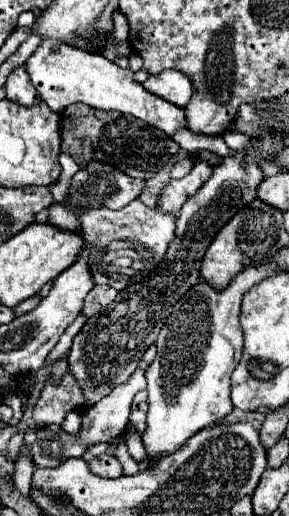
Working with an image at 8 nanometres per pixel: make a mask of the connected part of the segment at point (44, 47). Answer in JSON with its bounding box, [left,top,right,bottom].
[26,39,188,137]

